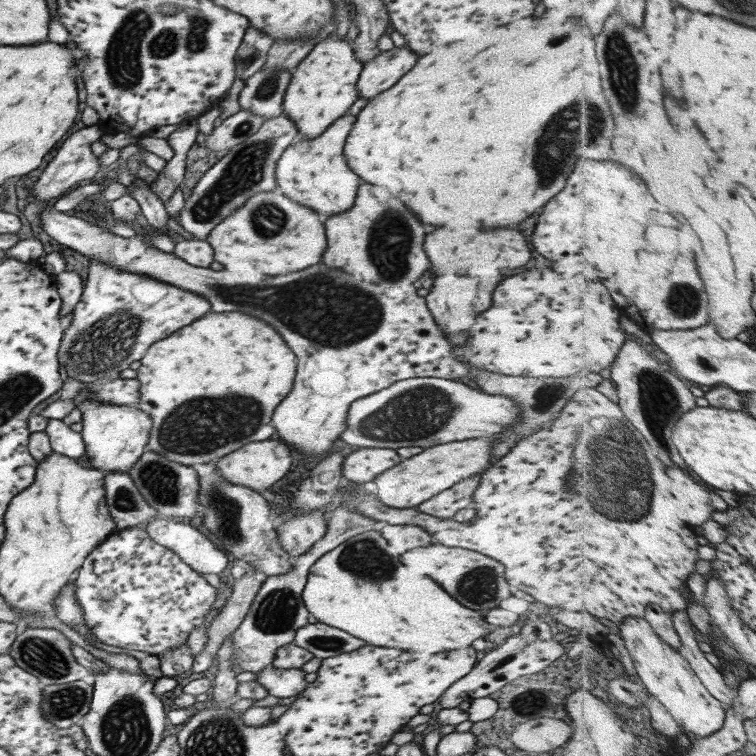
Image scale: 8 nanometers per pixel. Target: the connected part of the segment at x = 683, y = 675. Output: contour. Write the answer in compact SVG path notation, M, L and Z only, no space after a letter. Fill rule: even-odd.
M646 617L628 618L617 629L626 642L638 675L648 685L651 694L670 709L684 731L707 737L723 730L729 713L727 705L710 692L688 657L682 656L677 648L665 641Z

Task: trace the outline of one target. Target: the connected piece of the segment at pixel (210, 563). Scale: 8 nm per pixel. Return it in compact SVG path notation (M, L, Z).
M158 517L144 525L149 538L173 551L196 573L220 575L228 566L226 553L188 521L172 522Z

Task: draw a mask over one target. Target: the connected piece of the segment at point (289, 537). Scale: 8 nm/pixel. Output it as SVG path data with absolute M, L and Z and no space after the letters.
M313 510L295 517L288 517L275 525L275 532L278 544L291 558L304 556L328 532L324 510Z

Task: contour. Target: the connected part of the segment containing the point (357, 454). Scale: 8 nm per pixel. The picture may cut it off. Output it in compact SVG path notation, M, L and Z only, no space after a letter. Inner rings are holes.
M359 448L345 455L343 476L347 481L370 486L378 475L401 461L402 457L391 448Z

